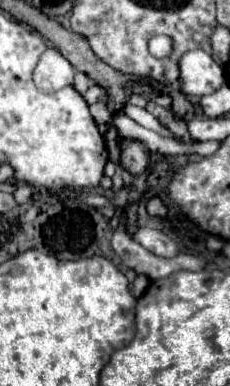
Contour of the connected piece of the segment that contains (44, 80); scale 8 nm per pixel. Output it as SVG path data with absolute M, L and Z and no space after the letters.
M47 47L33 71L33 81L37 89L41 89L43 93L53 93L59 91L61 87L73 85L73 75L75 69L61 55L61 51L55 47Z

